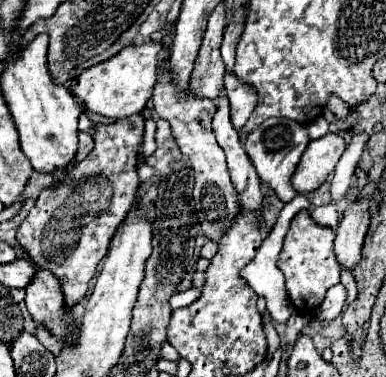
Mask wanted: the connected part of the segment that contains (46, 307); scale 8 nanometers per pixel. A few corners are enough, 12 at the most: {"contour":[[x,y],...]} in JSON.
{"contour":[[38,269],[26,307],[62,341],[78,329],[64,313],[60,283]]}

